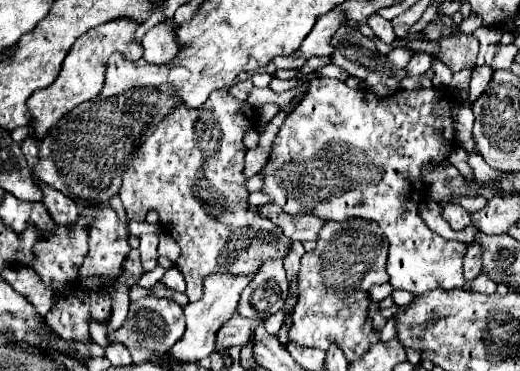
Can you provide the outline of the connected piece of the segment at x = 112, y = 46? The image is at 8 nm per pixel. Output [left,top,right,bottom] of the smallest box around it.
[27,17,143,139]

